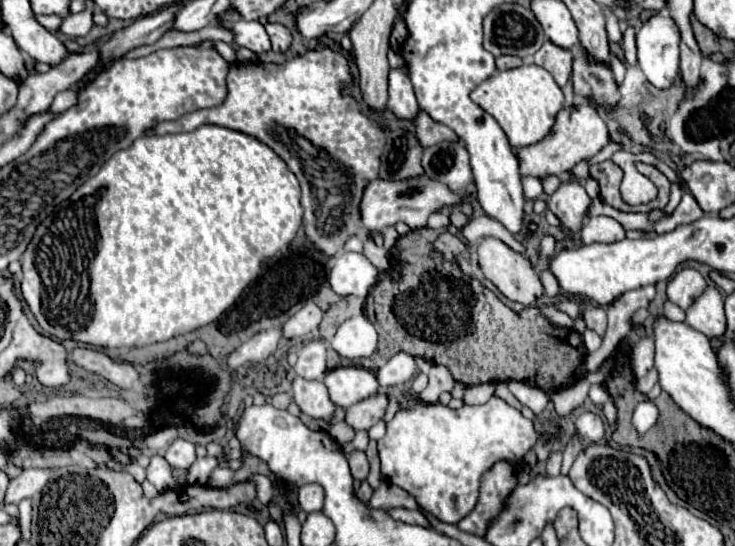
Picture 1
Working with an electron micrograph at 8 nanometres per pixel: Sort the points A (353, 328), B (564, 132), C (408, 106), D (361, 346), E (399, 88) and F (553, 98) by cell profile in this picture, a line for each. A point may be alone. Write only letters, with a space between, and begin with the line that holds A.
A D
B
C E
F

